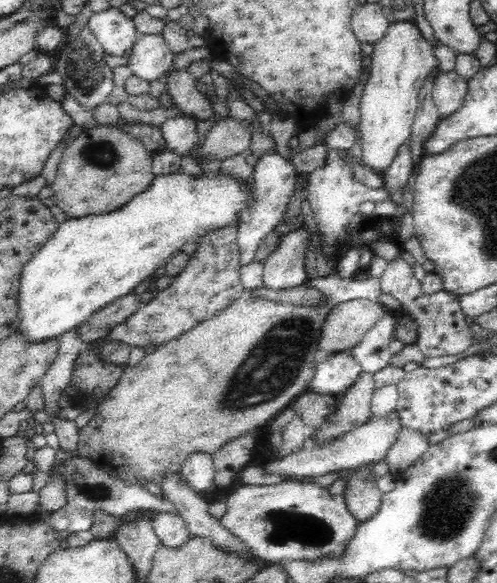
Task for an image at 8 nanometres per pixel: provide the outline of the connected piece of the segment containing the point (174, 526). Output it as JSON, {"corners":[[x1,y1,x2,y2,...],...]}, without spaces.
{"corners":[[158,512,153,516,152,525,161,545,180,547,192,537,180,514]]}

